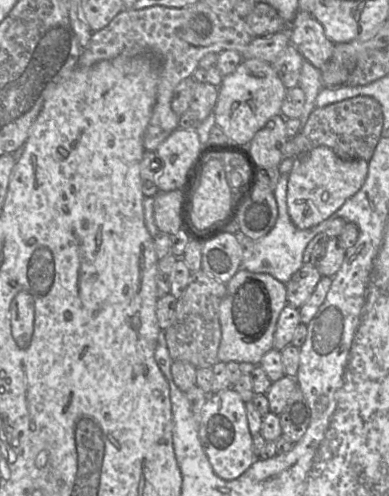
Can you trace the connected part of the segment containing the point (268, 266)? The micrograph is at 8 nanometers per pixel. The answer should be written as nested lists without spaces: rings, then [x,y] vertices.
[[[281,174],[275,190],[273,191],[278,216],[273,228],[262,238],[255,241],[254,253],[250,260],[243,261],[242,266],[250,272],[268,273],[280,282],[286,284],[291,276],[303,265],[303,253],[308,243],[319,233],[325,231],[324,225],[328,222],[321,222],[309,229],[299,229],[292,222],[287,207],[287,185],[289,174]]]

